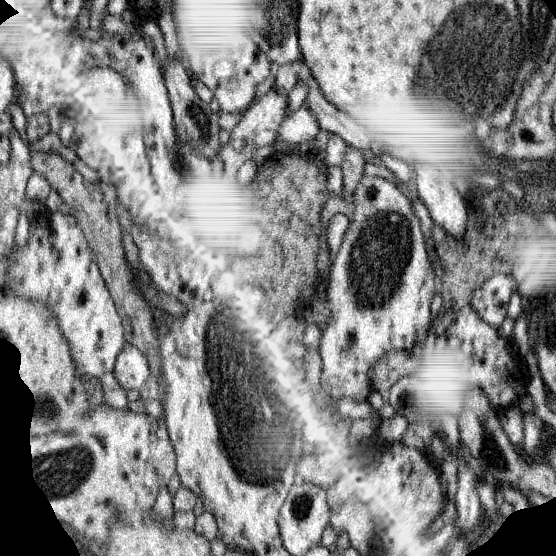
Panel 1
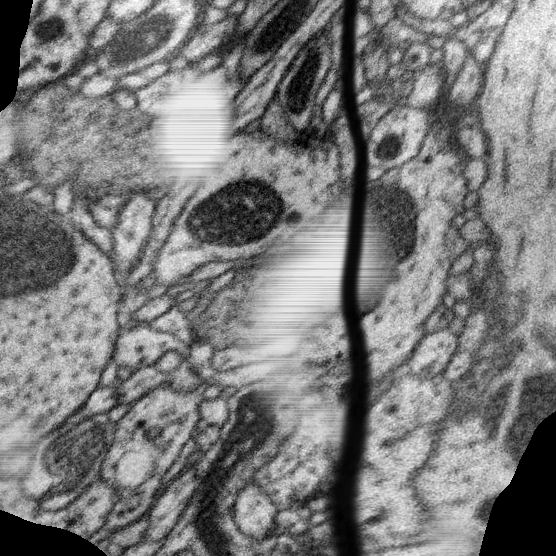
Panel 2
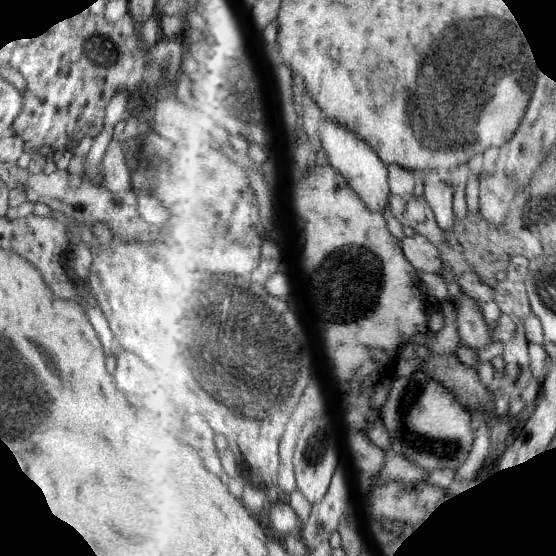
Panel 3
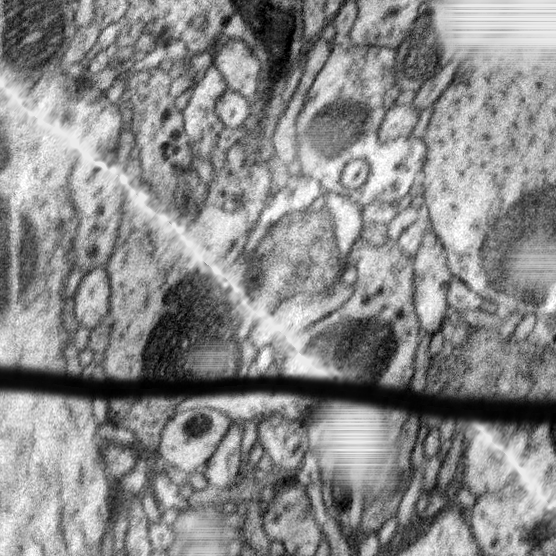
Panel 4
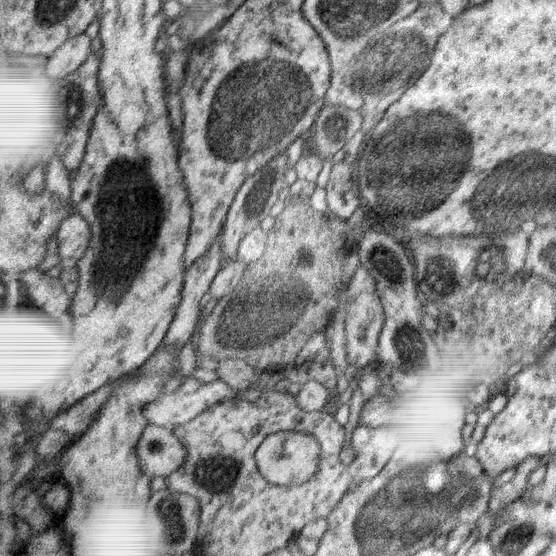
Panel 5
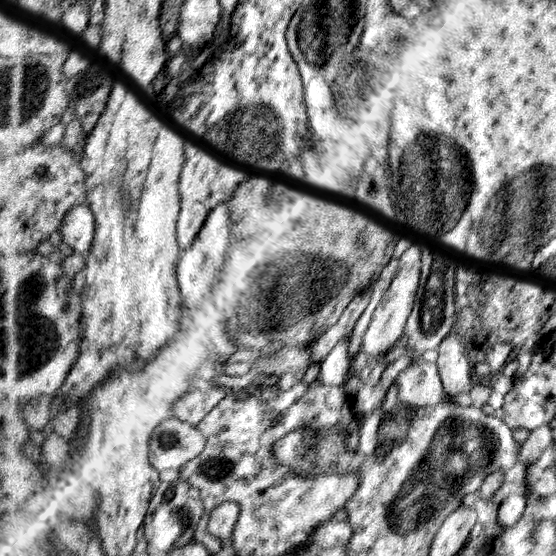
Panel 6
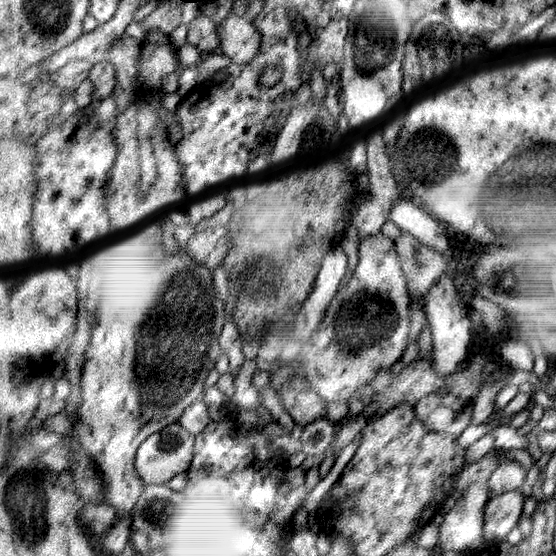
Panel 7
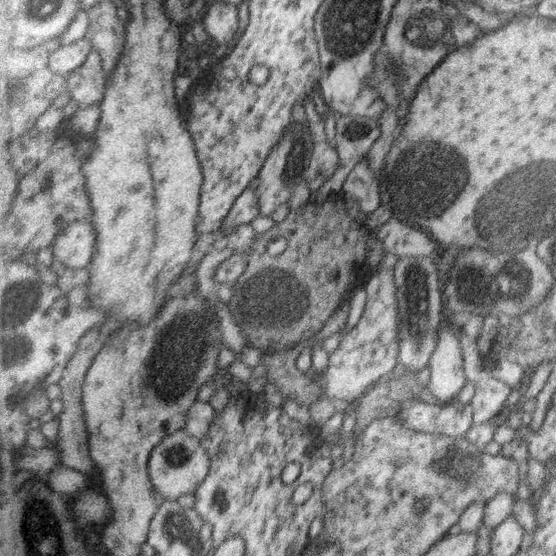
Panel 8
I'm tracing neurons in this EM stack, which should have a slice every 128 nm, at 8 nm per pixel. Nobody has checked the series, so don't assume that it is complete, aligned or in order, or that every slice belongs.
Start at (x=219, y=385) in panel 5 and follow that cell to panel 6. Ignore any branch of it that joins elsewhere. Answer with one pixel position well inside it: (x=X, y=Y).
(x=194, y=409)

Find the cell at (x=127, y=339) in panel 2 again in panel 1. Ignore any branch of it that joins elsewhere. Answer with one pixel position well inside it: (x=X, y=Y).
(x=301, y=127)

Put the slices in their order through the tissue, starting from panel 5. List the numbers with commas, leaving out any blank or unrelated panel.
5, 6, 8, 7, 1, 2, 4, 3

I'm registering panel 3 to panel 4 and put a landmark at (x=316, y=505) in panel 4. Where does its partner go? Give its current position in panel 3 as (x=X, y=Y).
(x=408, y=466)

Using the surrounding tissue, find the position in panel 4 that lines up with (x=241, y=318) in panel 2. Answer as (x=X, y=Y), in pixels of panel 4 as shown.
(x=305, y=243)

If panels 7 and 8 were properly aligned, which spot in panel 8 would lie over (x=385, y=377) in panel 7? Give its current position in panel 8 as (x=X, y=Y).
(x=389, y=387)

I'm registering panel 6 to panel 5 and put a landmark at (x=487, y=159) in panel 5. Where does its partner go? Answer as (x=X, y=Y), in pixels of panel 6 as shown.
(x=489, y=174)

